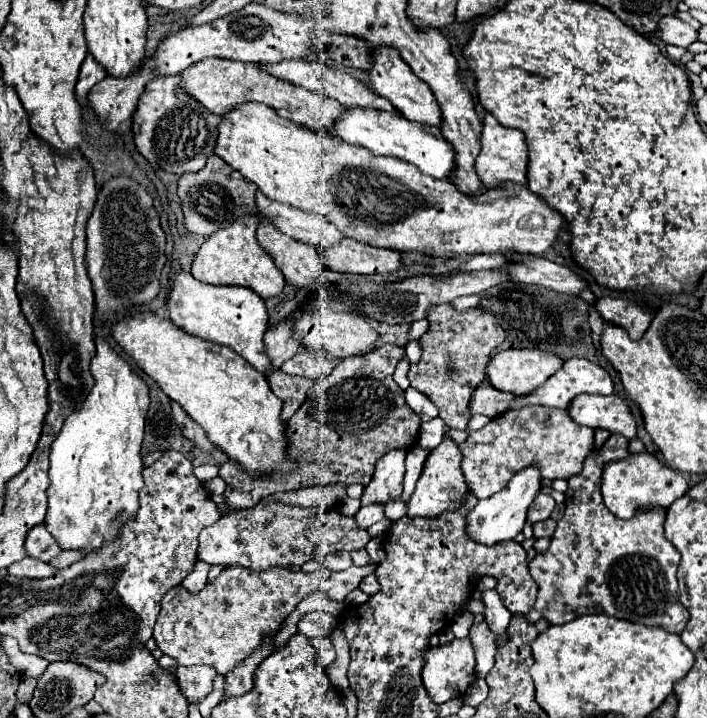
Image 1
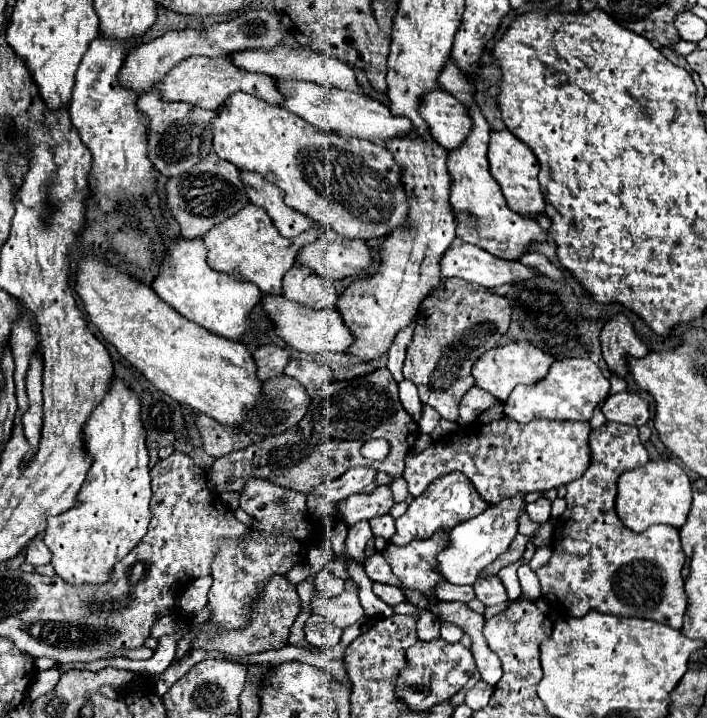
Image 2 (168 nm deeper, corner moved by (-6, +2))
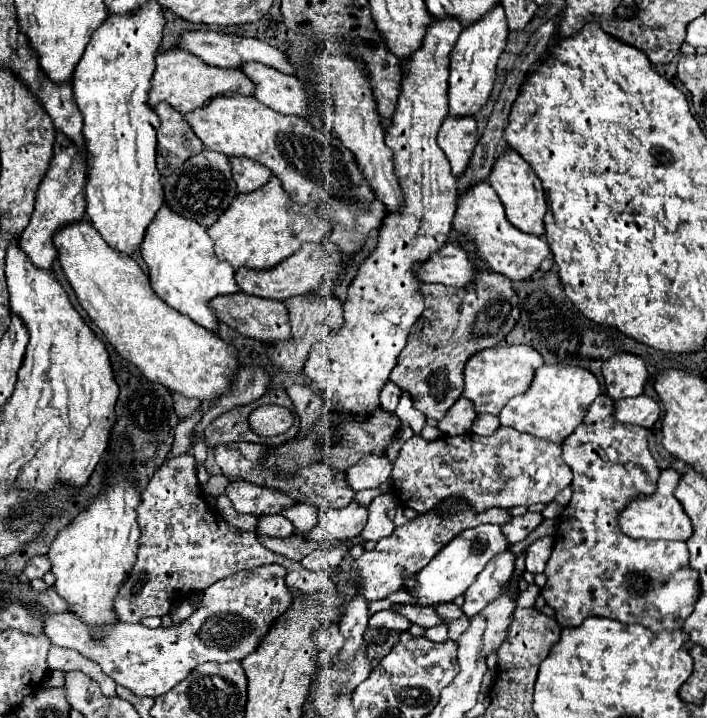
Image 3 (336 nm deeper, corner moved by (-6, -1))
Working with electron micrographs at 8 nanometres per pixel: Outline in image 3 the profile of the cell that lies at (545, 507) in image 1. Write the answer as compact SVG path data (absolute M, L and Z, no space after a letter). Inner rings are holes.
M526 512L524 516L512 518L508 524L502 526L502 534L506 536L508 544L516 544L522 542L538 524L542 522L542 514L534 514L534 512Z

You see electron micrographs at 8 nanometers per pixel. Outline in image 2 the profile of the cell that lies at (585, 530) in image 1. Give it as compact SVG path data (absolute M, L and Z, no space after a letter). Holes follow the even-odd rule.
M606 425L602 429L592 429L590 435L590 467L586 473L568 483L566 489L566 511L560 515L558 527L552 535L552 557L550 561L536 571L542 587L542 597L568 617L582 617L588 611L596 609L600 613L610 613L618 617L640 617L654 619L658 623L672 625L674 629L682 629L686 595L682 583L682 567L686 563L686 555L682 553L678 529L672 525L652 525L642 533L630 531L622 525L616 509L617 480L624 471L634 467L642 467L648 463L646 447L638 439L638 429L628 425Z

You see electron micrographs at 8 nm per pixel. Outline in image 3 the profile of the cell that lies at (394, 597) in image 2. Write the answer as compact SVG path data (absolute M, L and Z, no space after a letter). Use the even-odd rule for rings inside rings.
M406 608L406 618L412 624L418 624L422 628L432 628L432 626L444 624L442 616L438 616L438 612L434 608Z

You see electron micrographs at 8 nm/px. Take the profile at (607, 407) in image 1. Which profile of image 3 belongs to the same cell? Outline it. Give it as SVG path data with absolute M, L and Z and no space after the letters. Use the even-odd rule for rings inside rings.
M642 394L636 398L616 400L616 418L622 424L636 424L642 428L652 428L660 418L660 406L650 396Z

